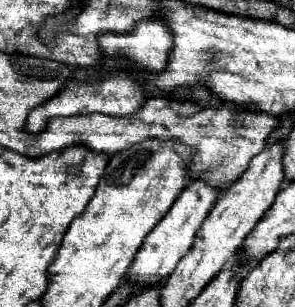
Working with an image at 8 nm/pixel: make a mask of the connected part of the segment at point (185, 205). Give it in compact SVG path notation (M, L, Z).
M192 178L188 188L182 190L178 200L168 210L168 214L144 238L144 242L142 242L142 246L128 270L128 280L132 280L136 288L152 284L152 282L162 282L166 276L170 276L170 272L176 268L180 258L184 258L188 254L188 250L196 238L196 232L200 230L204 218L210 214L212 206L216 204L218 194L220 194L220 190L206 184L206 180Z

